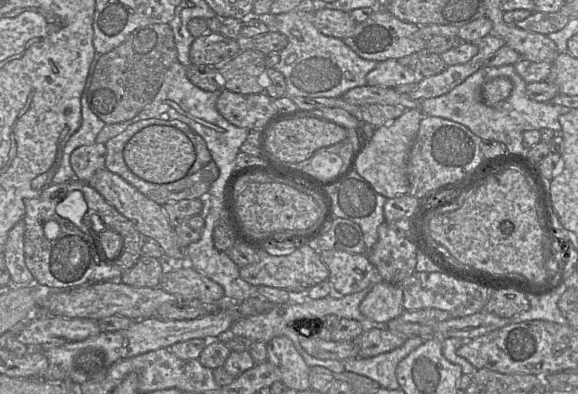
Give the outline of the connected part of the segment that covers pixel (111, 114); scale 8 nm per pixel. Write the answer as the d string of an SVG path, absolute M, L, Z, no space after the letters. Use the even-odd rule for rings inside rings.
M156 23L133 31L119 46L105 54L97 54L92 61L85 85L91 110L105 123L129 120L144 109L156 96L171 65L178 60L173 31L168 23Z

